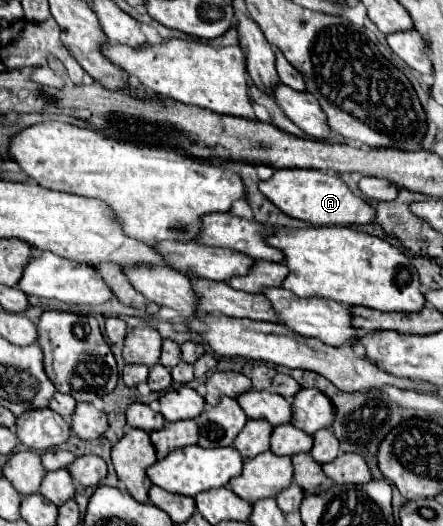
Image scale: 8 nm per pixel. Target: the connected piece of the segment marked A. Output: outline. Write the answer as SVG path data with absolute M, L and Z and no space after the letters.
M278 169L268 181L260 183L260 191L286 215L314 227L366 225L376 219L376 209L362 197L354 195L340 177L332 177L316 169Z

